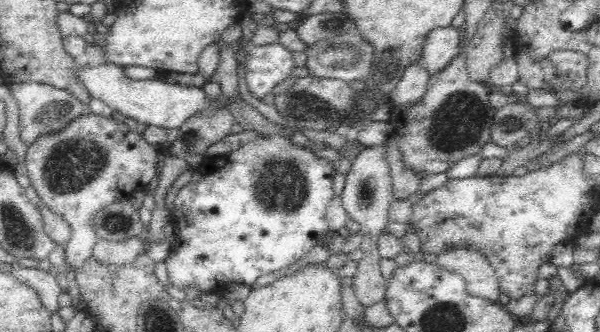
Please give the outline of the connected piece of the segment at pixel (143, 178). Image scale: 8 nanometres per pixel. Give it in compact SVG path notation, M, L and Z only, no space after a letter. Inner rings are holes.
M84 112L80 114L80 116L77 116L74 120L70 120L62 130L48 132L48 134L40 134L40 136L34 138L34 142L30 142L30 144L26 145L27 149L21 166L26 168L30 184L35 190L38 198L40 198L42 206L46 206L51 212L58 214L60 218L67 223L67 226L70 226L71 236L68 244L66 244L65 254L66 265L68 265L70 269L74 267L74 270L83 266L93 256L94 246L96 246L96 242L100 240L98 235L96 235L96 229L94 229L94 218L96 218L98 214L101 214L102 210L105 209L105 206L112 205L113 202L116 201L128 199L135 190L142 191L146 186L148 186L148 184L150 184L150 182L152 182L152 179L157 176L158 164L160 164L160 160L158 159L160 158L160 156L158 156L158 150L156 150L155 145L151 145L143 137L142 133L132 130L126 123L114 121L111 116L98 115L92 112Z

